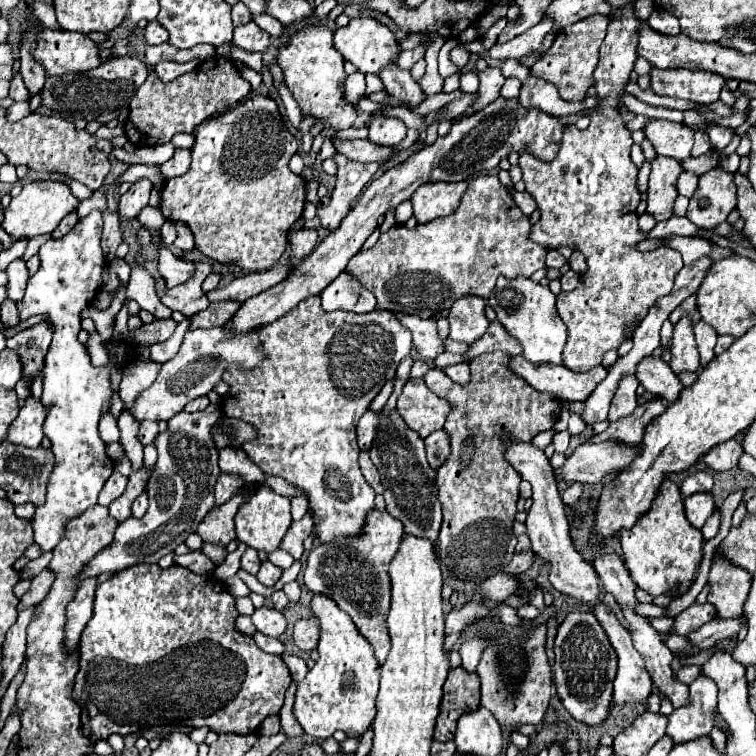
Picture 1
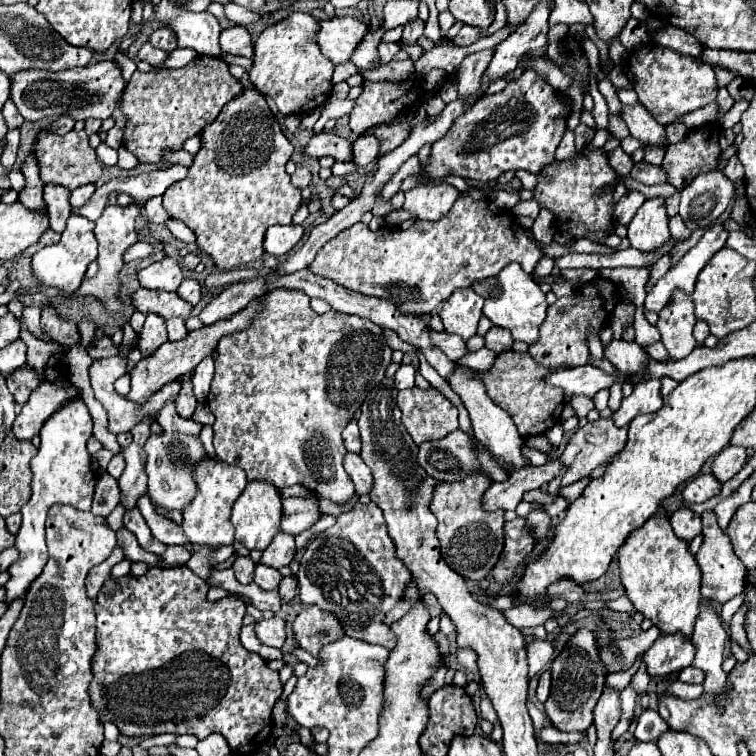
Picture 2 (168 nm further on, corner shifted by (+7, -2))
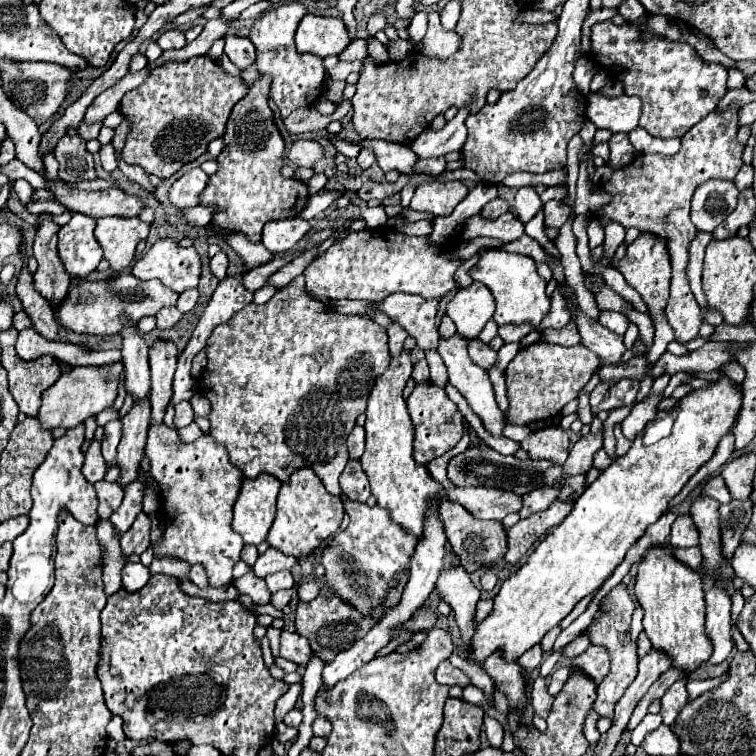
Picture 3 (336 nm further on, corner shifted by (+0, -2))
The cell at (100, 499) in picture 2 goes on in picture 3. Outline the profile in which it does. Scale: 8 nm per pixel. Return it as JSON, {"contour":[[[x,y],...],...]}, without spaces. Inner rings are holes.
{"contour":[[[99,480],[95,484],[95,492],[99,498],[99,518],[107,520],[119,506],[123,500],[123,488],[117,482],[107,482],[107,480]]]}

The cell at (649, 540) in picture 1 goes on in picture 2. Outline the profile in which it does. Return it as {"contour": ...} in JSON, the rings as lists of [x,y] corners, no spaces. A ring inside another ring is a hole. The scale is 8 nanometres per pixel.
{"contour":[[[660,510],[654,514],[642,528],[634,530],[630,538],[620,546],[618,550],[618,566],[622,574],[622,584],[626,588],[628,600],[634,604],[636,612],[644,614],[644,618],[652,620],[652,624],[662,632],[662,634],[676,634],[680,632],[682,636],[690,638],[694,630],[694,622],[698,618],[698,606],[700,606],[700,568],[694,560],[694,556],[688,550],[686,542],[680,542],[672,534],[672,526],[668,526],[668,516]]]}

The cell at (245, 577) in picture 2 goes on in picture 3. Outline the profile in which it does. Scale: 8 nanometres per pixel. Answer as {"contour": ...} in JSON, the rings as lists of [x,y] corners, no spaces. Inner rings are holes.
{"contour":[[[249,570],[249,572],[247,572],[245,576],[241,576],[241,578],[235,578],[235,580],[233,580],[233,586],[235,586],[241,594],[251,596],[251,600],[253,600],[255,604],[267,604],[267,602],[269,602],[271,592],[267,590],[265,580],[259,578],[259,576],[255,576],[253,570]]]}

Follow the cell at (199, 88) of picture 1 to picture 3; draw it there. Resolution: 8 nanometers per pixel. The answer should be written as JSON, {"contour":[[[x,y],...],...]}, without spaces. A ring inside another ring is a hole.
{"contour":[[[209,56],[185,62],[165,62],[151,70],[149,78],[121,100],[121,114],[133,120],[133,130],[123,148],[123,160],[137,164],[159,178],[175,174],[183,164],[193,162],[207,150],[213,138],[223,136],[233,106],[249,92],[241,78],[229,76]]]}

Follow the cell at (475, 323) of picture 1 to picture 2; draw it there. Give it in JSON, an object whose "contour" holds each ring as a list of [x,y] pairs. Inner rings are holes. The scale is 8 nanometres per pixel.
{"contour":[[[472,288],[456,290],[448,302],[442,302],[440,318],[444,322],[444,330],[448,334],[458,334],[464,340],[472,338],[482,316],[482,304],[484,298],[478,296]]]}

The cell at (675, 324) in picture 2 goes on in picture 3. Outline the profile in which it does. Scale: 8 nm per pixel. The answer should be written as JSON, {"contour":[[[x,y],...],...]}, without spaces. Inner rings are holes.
{"contour":[[[731,106],[725,112],[711,112],[699,124],[695,124],[683,138],[681,150],[675,156],[659,154],[639,154],[631,164],[615,170],[611,180],[603,186],[611,194],[611,202],[597,212],[597,218],[605,226],[615,220],[625,228],[635,226],[639,230],[649,230],[657,236],[667,238],[669,258],[673,266],[671,294],[665,306],[669,326],[675,332],[675,340],[687,346],[699,336],[699,326],[703,322],[703,310],[697,304],[693,292],[689,290],[689,280],[685,274],[687,266],[687,246],[695,236],[697,228],[689,220],[691,196],[699,184],[709,178],[733,180],[741,168],[743,146],[735,140],[737,134],[737,108]]]}

